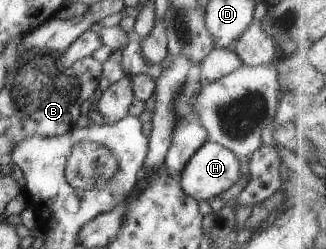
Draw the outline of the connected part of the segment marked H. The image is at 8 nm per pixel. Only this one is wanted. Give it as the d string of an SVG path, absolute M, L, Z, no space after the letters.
M206 140L189 157L177 176L181 190L198 203L207 201L209 198L217 197L223 191L228 191L229 186L235 184L240 178L239 158L230 150L223 148L220 144Z

